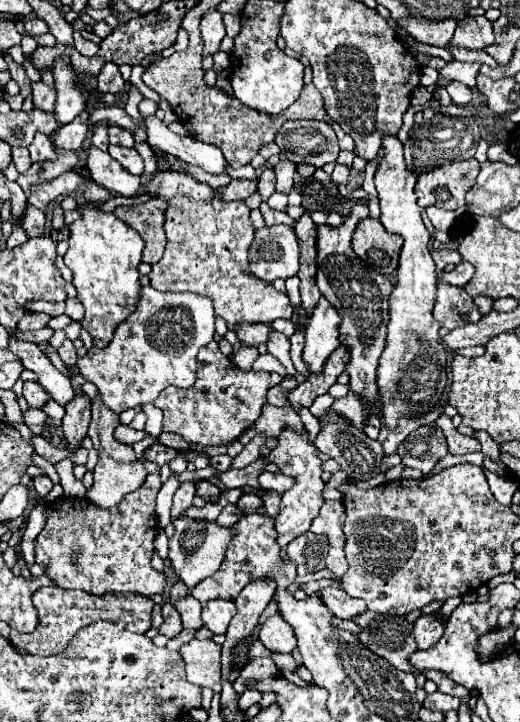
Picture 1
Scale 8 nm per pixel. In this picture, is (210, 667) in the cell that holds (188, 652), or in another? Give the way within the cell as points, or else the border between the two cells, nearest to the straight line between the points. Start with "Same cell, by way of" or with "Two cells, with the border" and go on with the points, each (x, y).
Same cell, by way of (199, 657)

